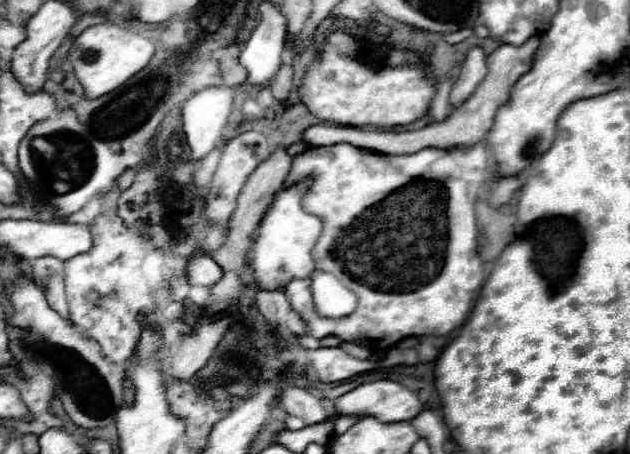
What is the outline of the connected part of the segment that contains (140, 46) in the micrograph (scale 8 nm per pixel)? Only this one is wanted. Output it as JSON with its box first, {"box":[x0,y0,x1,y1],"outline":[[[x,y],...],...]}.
{"box":[69,21,155,99],"outline":[[[105,21],[105,23],[85,29],[75,39],[75,43],[69,51],[69,61],[75,69],[75,77],[79,79],[81,87],[83,87],[83,95],[87,99],[97,99],[97,97],[121,87],[129,77],[139,73],[149,63],[153,53],[155,53],[155,45],[147,37],[133,33],[121,25]]]}

